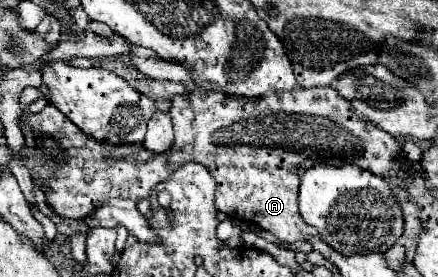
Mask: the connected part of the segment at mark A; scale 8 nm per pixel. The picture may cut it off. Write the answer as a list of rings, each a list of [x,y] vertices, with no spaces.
[[[312,87],[312,89],[292,89],[292,91],[274,91],[262,97],[230,97],[224,93],[210,93],[206,89],[192,89],[190,93],[182,93],[172,99],[170,113],[174,115],[174,145],[164,153],[154,153],[144,145],[110,145],[96,141],[94,137],[86,137],[72,121],[66,121],[58,109],[48,105],[44,111],[30,115],[30,125],[34,137],[38,133],[50,133],[50,137],[60,137],[62,149],[66,149],[66,165],[58,169],[46,169],[42,161],[32,161],[28,149],[22,151],[22,161],[32,173],[32,179],[40,181],[40,187],[46,191],[46,203],[54,209],[54,213],[70,219],[84,219],[92,213],[94,205],[104,205],[112,197],[124,197],[138,201],[148,197],[150,191],[174,175],[184,163],[202,163],[214,173],[218,181],[218,197],[216,207],[236,221],[254,223],[266,231],[270,231],[280,241],[300,241],[308,235],[318,235],[318,231],[306,225],[298,213],[298,167],[306,157],[312,159],[342,159],[344,163],[358,165],[366,171],[372,171],[380,177],[404,177],[402,165],[394,163],[394,157],[402,151],[402,143],[398,143],[390,133],[382,129],[374,129],[372,125],[364,125],[350,113],[350,103],[344,101],[332,87]]]

